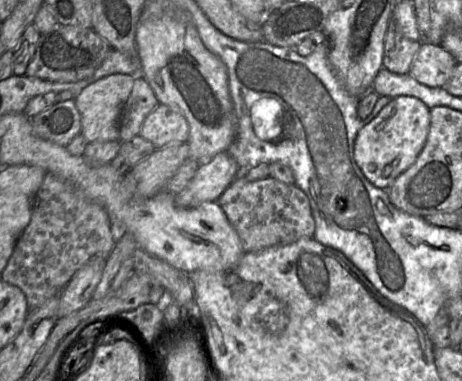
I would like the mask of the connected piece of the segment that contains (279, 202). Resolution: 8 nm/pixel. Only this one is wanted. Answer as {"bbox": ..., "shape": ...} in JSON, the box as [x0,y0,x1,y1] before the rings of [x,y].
{"bbox":[217,177,316,252],"shape":[[[272,177],[256,181],[235,178],[217,202],[236,230],[245,252],[287,245],[301,238],[314,238],[316,226],[309,199],[296,185],[288,185]]]}

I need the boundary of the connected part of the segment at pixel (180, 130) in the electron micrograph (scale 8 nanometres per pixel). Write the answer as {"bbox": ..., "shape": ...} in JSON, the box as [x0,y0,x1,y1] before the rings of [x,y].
{"bbox":[140,104,189,148],"shape":[[[159,104],[145,119],[140,136],[156,148],[185,143],[189,138],[189,124],[180,112]]]}

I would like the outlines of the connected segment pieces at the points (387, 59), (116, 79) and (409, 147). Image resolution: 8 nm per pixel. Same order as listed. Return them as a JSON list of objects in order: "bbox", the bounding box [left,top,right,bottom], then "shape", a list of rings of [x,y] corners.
[{"bbox":[383,19,420,74],"shape":[[[390,19],[385,37],[383,68],[395,74],[408,74],[420,49],[420,42],[404,37]]]},{"bbox":[75,74,135,143],"shape":[[[113,74],[86,87],[75,98],[81,118],[81,133],[88,143],[119,141],[119,119],[122,107],[133,89],[135,78],[130,75]]]},{"bbox":[354,96,430,190],"shape":[[[399,96],[362,128],[354,143],[354,160],[366,179],[375,187],[387,190],[412,166],[422,151],[430,127],[430,109],[419,99]]]}]

